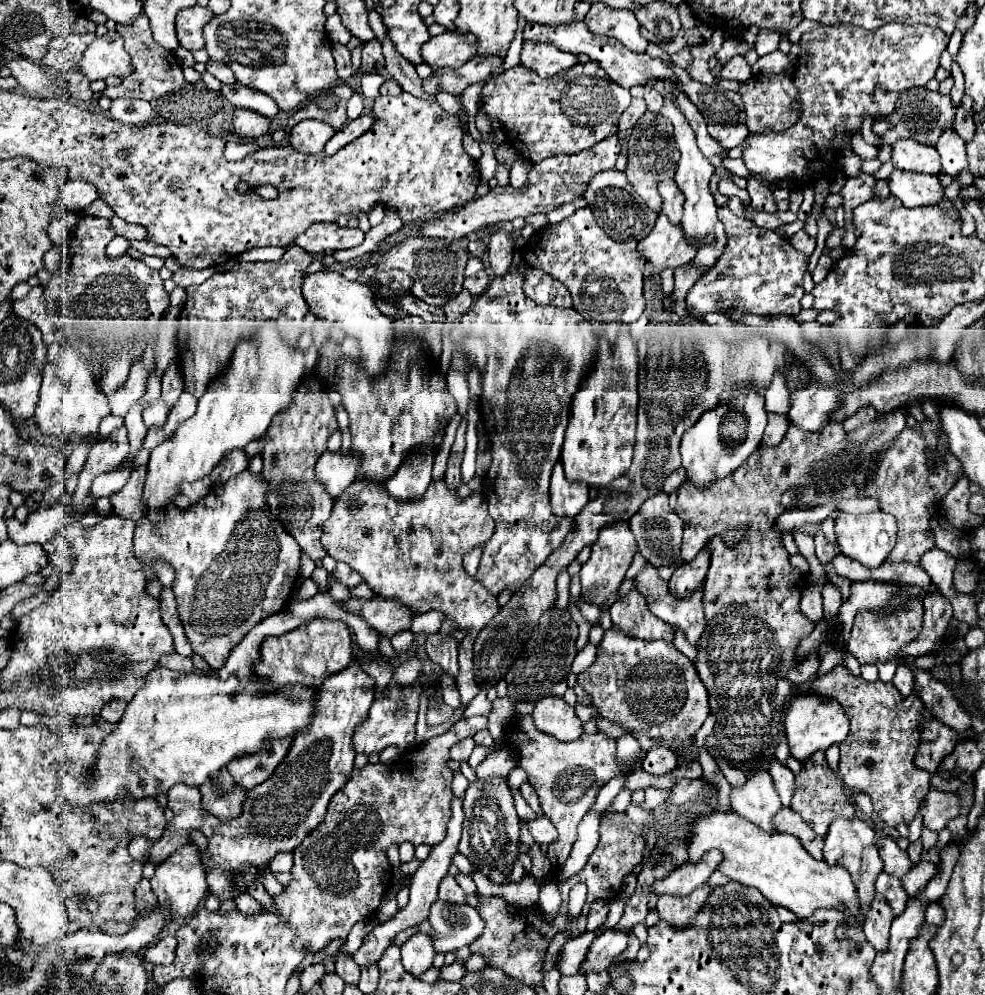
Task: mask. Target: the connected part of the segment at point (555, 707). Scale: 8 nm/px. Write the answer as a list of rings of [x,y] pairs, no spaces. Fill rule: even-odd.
[[[558,696],[538,700],[532,712],[532,720],[536,730],[562,742],[572,742],[582,734],[582,722],[574,714],[574,708]]]

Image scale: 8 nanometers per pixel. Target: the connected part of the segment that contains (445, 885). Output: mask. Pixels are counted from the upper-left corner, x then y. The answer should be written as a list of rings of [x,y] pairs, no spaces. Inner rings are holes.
[[[446,874],[440,882],[440,888],[438,888],[438,898],[440,900],[448,900],[448,902],[456,902],[456,904],[462,904],[464,902],[464,892],[462,888],[458,886],[458,882],[454,880],[454,876]]]

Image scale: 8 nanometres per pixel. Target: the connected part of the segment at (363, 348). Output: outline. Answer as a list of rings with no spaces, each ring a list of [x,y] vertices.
[[[320,270],[320,272],[306,276],[302,292],[304,292],[304,298],[310,306],[310,312],[313,312],[317,317],[332,317],[332,321],[342,320],[344,317],[344,322],[350,326],[348,334],[354,336],[360,344],[360,360],[364,364],[364,370],[368,372],[368,378],[382,376],[388,368],[388,362],[390,362],[394,328],[392,328],[392,320],[376,308],[372,290],[368,286],[358,284],[358,282],[346,280],[340,272],[334,272],[334,270],[322,272]]]

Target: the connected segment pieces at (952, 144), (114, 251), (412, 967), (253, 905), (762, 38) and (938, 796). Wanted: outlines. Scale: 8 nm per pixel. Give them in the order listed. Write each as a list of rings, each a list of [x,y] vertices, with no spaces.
[[[954,130],[940,134],[938,154],[942,160],[942,172],[946,172],[950,176],[958,176],[962,170],[968,168],[966,142]]]
[[[116,236],[110,244],[108,244],[108,248],[106,248],[106,254],[110,256],[110,258],[116,258],[116,256],[122,256],[126,250],[128,250],[128,246],[130,246],[130,242],[126,240],[126,238],[122,238],[122,236]]]
[[[416,932],[400,946],[400,954],[402,954],[402,966],[406,968],[406,972],[418,978],[432,966],[432,960],[434,960],[432,940],[428,940],[426,934]]]
[[[236,896],[234,902],[242,914],[254,914],[254,912],[260,912],[260,908],[262,908],[262,904],[258,900],[254,900],[252,896]]]
[[[760,30],[756,36],[756,44],[754,44],[758,56],[766,56],[774,52],[778,48],[778,40],[780,40],[780,34],[776,30]]]
[[[930,790],[924,798],[924,808],[922,808],[922,818],[924,818],[924,828],[932,832],[940,832],[952,816],[956,816],[960,806],[960,800],[956,800],[956,794],[952,792],[936,792]]]

